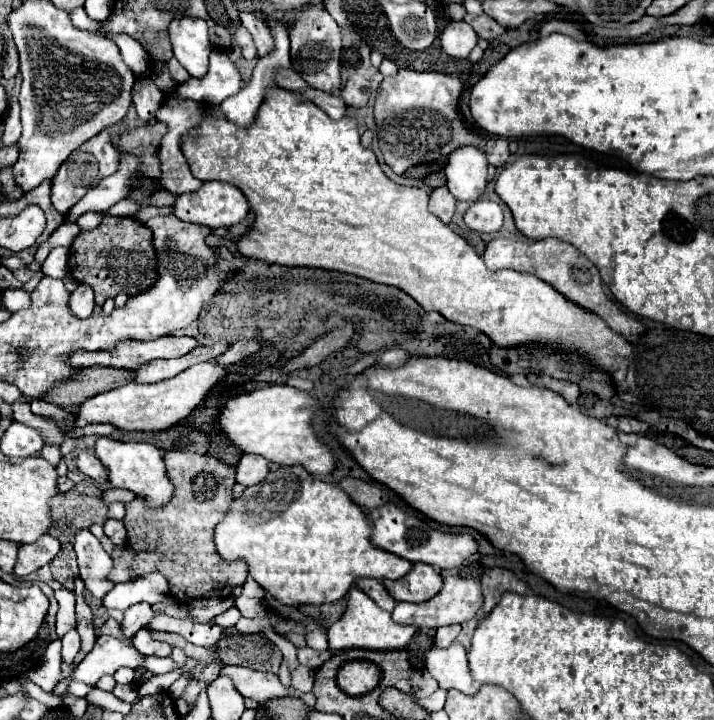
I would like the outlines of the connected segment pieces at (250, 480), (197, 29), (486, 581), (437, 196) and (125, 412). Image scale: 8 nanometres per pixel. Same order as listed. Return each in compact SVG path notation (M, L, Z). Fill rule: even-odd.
M244 454L242 460L238 462L238 472L236 472L236 482L244 486L254 486L266 478L270 472L270 462L262 456L256 454Z
M178 18L170 24L174 58L188 70L190 76L202 78L208 72L208 56L212 52L208 26L200 18Z
M492 568L482 576L482 592L484 592L484 606L482 612L478 612L478 618L484 618L498 602L502 592L516 592L516 594L526 594L528 586L526 582L518 580L512 570L506 568Z
M446 186L434 188L430 194L430 212L436 214L444 224L450 224L454 210L456 210L456 198L450 194L450 190Z
M208 360L184 370L176 378L168 378L154 384L130 382L110 392L96 394L94 398L88 398L80 406L78 426L86 426L92 422L110 422L116 428L124 430L144 430L144 432L166 430L176 422L184 420L208 396L208 392L228 374L226 368L228 366L220 366L216 360Z

